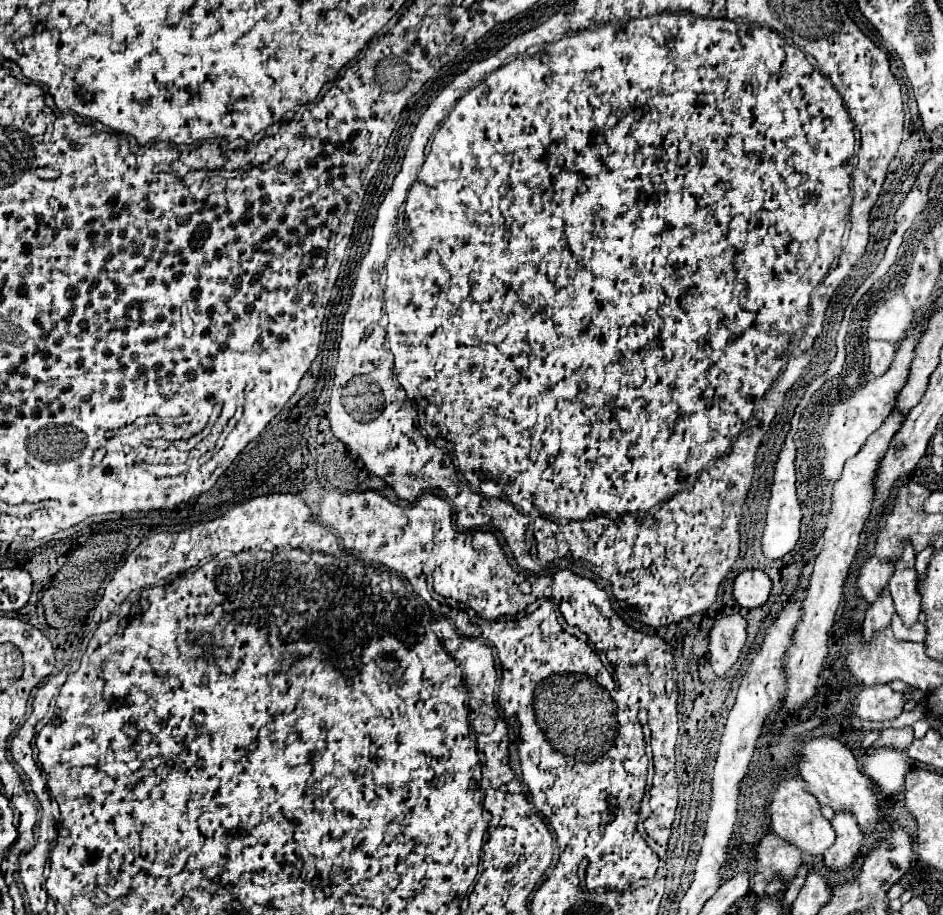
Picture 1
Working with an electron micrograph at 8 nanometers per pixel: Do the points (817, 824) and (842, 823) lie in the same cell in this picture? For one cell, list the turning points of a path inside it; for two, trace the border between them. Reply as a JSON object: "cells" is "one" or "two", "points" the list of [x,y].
{"cells":"two","points":[[823,857],[824,853],[829,849],[829,846],[832,846],[833,842],[835,841],[836,832],[834,831],[834,829],[832,829],[831,821]]}

